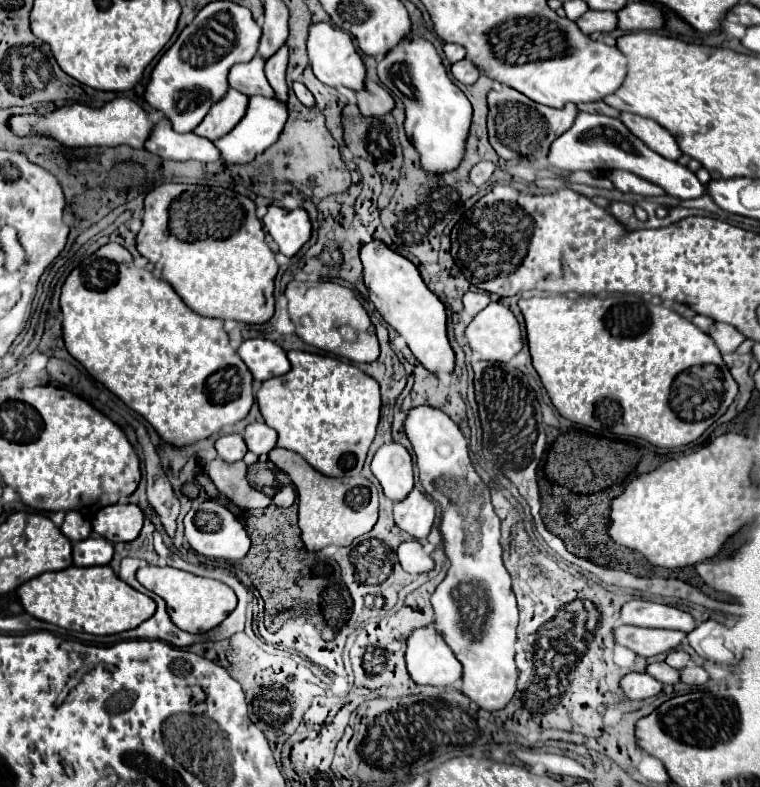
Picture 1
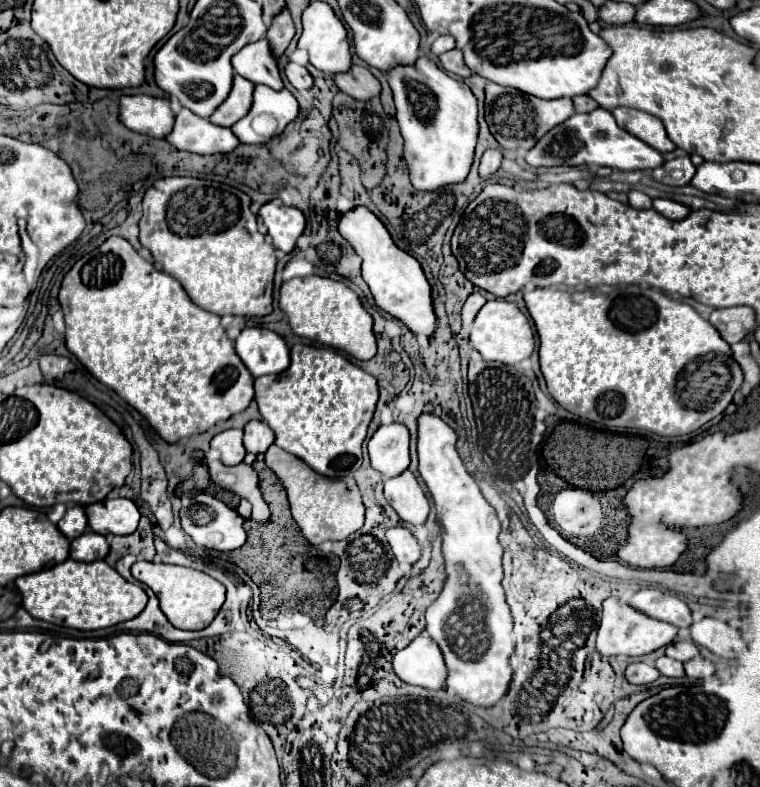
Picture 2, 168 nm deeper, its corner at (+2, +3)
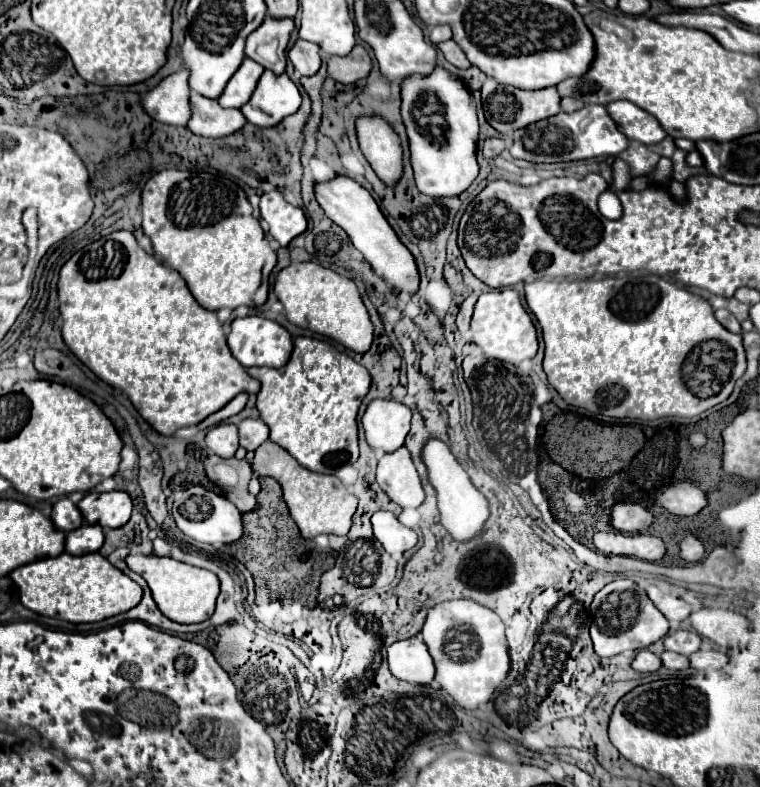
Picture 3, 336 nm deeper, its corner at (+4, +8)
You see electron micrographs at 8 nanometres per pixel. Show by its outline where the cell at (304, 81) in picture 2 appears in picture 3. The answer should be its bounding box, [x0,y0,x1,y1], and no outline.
[288,40,320,76]

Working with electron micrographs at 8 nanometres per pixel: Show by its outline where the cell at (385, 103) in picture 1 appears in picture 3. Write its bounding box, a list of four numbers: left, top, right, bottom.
[328,44,372,84]

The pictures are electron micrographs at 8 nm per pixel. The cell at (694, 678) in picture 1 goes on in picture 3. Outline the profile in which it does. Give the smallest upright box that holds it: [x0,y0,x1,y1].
[690,650,728,670]

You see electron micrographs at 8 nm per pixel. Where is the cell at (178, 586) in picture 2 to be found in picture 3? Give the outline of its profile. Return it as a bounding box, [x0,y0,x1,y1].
[126,554,220,624]

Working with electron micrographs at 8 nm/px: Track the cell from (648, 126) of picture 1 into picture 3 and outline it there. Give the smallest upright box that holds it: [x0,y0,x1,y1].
[606,100,666,146]

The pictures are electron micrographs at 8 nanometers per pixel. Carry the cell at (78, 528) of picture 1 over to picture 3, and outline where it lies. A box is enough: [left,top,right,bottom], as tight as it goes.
[52,498,84,532]

